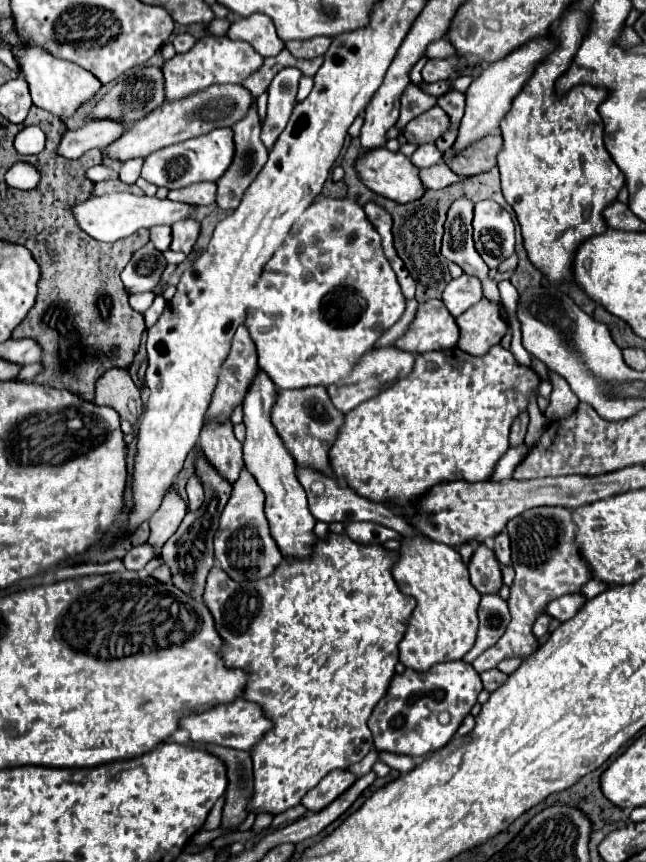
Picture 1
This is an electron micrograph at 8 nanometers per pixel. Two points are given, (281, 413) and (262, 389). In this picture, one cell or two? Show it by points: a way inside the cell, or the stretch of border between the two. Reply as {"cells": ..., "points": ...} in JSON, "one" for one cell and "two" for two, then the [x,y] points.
{"cells":"two","points":[[278,390],[274,407],[271,409],[271,421],[277,435],[280,436],[286,450],[290,452],[297,465]]}

